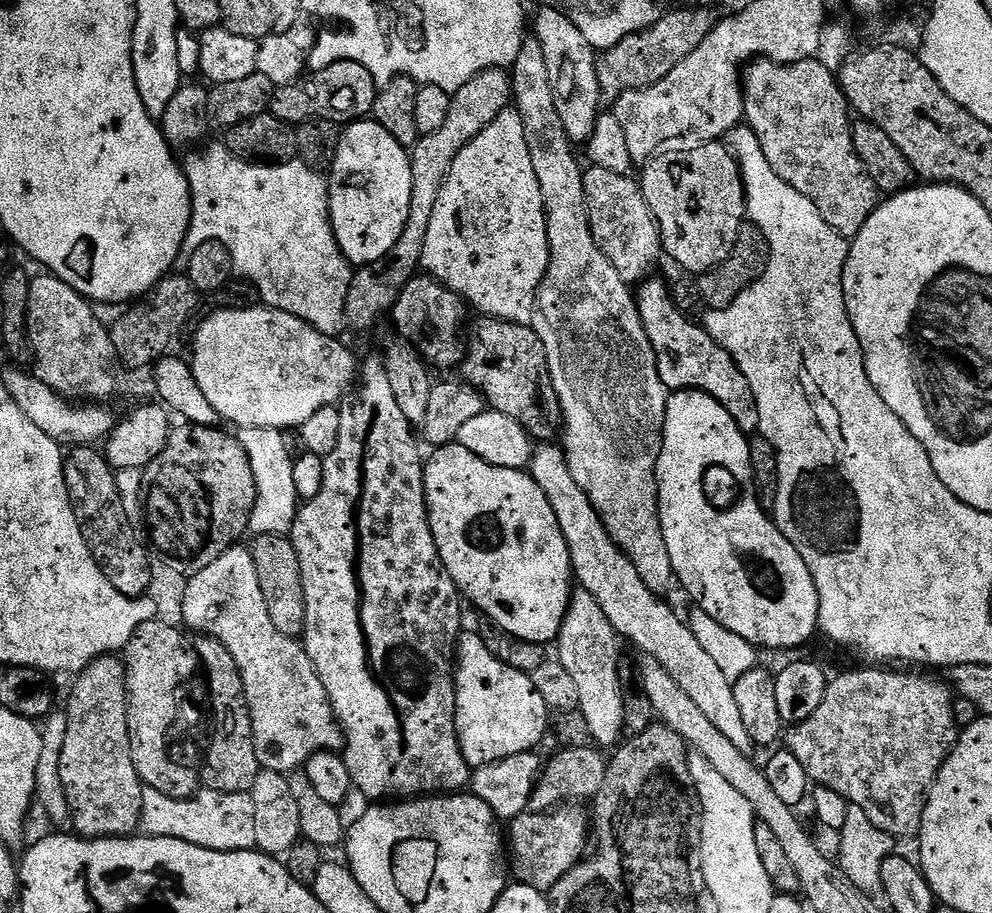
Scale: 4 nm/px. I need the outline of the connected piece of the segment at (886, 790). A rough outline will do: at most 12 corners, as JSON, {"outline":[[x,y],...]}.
{"outline":[[860,668],[787,733],[813,785],[915,837],[947,683]]}

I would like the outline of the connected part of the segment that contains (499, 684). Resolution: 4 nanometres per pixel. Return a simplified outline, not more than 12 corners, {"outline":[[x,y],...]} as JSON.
{"outline":[[479,631],[454,653],[456,737],[475,770],[539,749],[550,713],[531,675]]}

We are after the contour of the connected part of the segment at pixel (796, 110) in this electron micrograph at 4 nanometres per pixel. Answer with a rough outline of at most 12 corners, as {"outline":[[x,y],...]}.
{"outline":[[820,58],[743,69],[782,182],[855,238],[878,193]]}

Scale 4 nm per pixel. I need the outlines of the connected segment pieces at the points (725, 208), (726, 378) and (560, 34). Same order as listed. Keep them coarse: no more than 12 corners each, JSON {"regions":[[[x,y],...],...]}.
{"regions":[[[724,142],[661,152],[638,183],[666,256],[718,267],[746,223]],[[669,285],[636,305],[669,390],[704,392],[746,434],[756,396],[732,355],[676,309]],[[553,8],[534,37],[573,145],[599,118],[597,49]]]}

